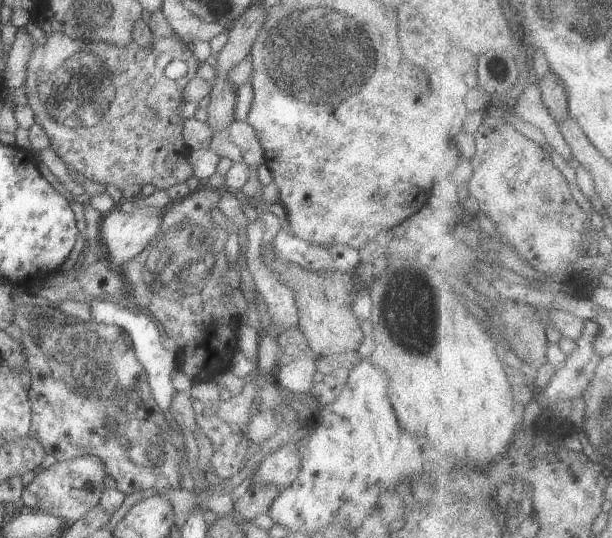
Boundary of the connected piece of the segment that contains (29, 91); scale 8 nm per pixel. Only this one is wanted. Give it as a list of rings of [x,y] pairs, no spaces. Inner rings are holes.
[[[50,33],[46,37],[46,43],[34,42],[32,45],[32,55],[30,55],[30,61],[27,67],[27,76],[24,84],[26,97],[28,98],[28,104],[33,109],[35,115],[35,123],[41,124],[49,136],[50,148],[64,163],[67,169],[74,171],[78,174],[82,174],[85,179],[91,179],[96,183],[102,183],[104,185],[114,185],[122,191],[128,185],[153,185],[156,190],[168,189],[176,183],[182,183],[187,179],[190,179],[194,175],[192,171],[192,165],[188,163],[189,150],[182,139],[182,131],[184,121],[186,119],[180,117],[178,111],[184,104],[184,87],[186,83],[190,81],[195,75],[199,67],[198,59],[193,55],[191,47],[187,44],[182,43],[178,37],[172,35],[155,36],[154,41],[150,47],[140,47],[136,42],[128,43],[128,45],[112,45],[109,43],[102,42],[91,42],[91,41],[80,41],[80,39],[72,39],[63,33]],[[174,59],[182,60],[187,65],[187,73],[183,78],[170,79],[165,73],[166,65]]]

